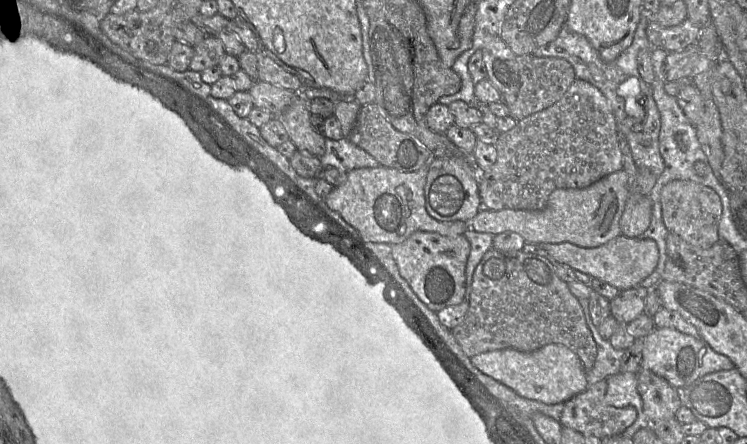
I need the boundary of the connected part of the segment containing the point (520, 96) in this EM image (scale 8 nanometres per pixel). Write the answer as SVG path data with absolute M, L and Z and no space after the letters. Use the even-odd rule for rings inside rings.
M534 54L516 56L520 87L514 97L504 97L510 117L520 121L534 113L542 111L556 103L576 79L574 68L563 58L539 57Z

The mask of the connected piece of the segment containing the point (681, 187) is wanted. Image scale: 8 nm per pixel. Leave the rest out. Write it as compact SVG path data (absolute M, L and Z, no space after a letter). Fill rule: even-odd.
M673 180L661 191L662 219L670 233L704 249L710 248L718 239L718 225L722 215L722 202L717 192L691 180Z

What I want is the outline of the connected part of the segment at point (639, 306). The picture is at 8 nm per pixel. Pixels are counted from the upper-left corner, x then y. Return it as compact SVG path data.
M641 285L620 291L613 300L610 300L611 316L619 324L627 324L633 321L643 313L648 292L649 290Z

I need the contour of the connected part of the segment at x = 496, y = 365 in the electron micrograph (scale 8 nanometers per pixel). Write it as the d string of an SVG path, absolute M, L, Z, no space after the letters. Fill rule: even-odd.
M547 344L530 352L513 348L492 350L471 357L471 362L518 395L545 404L565 403L588 387L587 373L580 358L563 344Z

